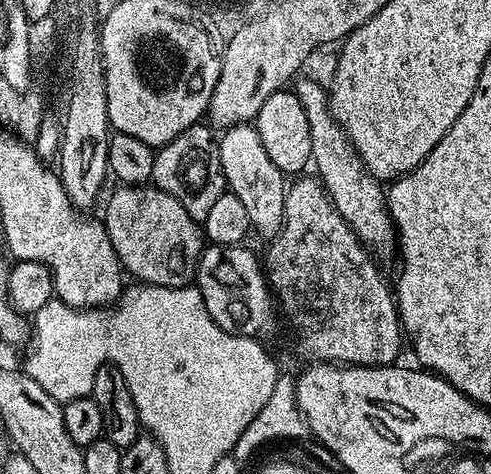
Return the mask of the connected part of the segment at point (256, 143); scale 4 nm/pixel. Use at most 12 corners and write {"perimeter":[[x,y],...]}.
{"perimeter":[[255,124],[231,125],[218,144],[225,186],[252,229],[275,237],[286,175]]}

